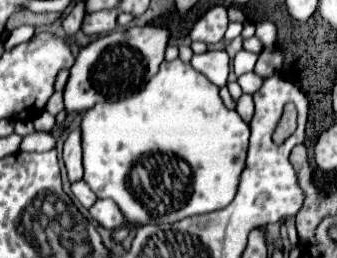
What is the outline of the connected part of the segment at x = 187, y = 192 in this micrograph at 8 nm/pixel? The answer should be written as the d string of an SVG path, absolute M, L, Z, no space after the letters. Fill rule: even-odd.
M179 58L163 62L141 94L97 104L87 110L81 120L81 132L85 182L97 198L111 198L123 212L127 224L139 226L179 222L187 216L207 214L229 206L237 194L251 136L249 124L235 110L223 106L219 88ZM179 160L189 164L189 168L179 168Z

